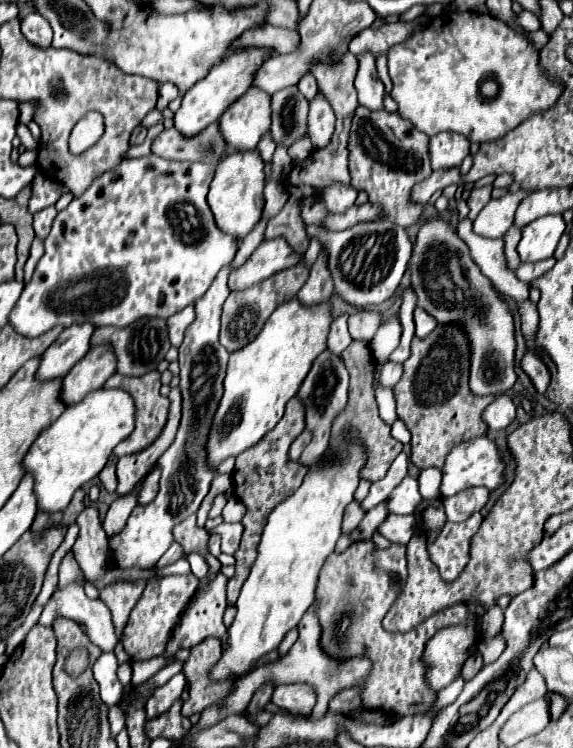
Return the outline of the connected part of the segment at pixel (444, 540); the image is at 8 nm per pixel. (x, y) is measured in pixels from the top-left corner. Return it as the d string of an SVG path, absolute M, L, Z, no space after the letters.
M476 512L466 522L446 522L438 538L428 544L432 562L438 566L444 580L456 580L470 560L470 540L478 532L482 516Z

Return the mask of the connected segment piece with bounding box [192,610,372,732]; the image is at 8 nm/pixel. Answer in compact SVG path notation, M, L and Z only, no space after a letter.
M308 610L298 626L300 630L300 638L296 640L296 644L290 648L290 652L286 656L282 656L278 662L274 664L268 664L268 666L260 666L256 668L254 672L248 672L248 676L240 676L236 680L236 688L230 692L228 700L224 700L224 706L212 706L208 708L200 722L196 726L192 726L192 732L198 732L200 728L210 728L214 726L216 722L220 722L222 718L230 716L230 714L242 714L250 702L250 698L254 696L254 692L264 684L264 682L274 682L274 684L288 684L288 682L304 682L304 684L310 684L314 690L316 690L316 706L312 710L312 714L316 718L322 718L328 710L328 702L342 690L348 690L348 688L358 688L370 674L372 670L372 662L368 658L348 658L348 660L336 660L332 656L328 656L322 646L320 646L320 624L314 616L312 610Z

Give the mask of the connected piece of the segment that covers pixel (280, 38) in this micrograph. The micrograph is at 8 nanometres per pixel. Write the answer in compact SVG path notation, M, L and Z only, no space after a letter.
M264 24L260 28L244 32L232 48L246 48L246 46L266 46L274 48L278 54L288 54L298 48L298 32L292 28L278 28L272 24Z

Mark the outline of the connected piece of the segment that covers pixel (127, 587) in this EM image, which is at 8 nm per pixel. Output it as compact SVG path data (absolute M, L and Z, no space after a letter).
M117 580L100 592L100 599L109 608L118 642L122 643L122 630L132 608L142 595L146 581Z

